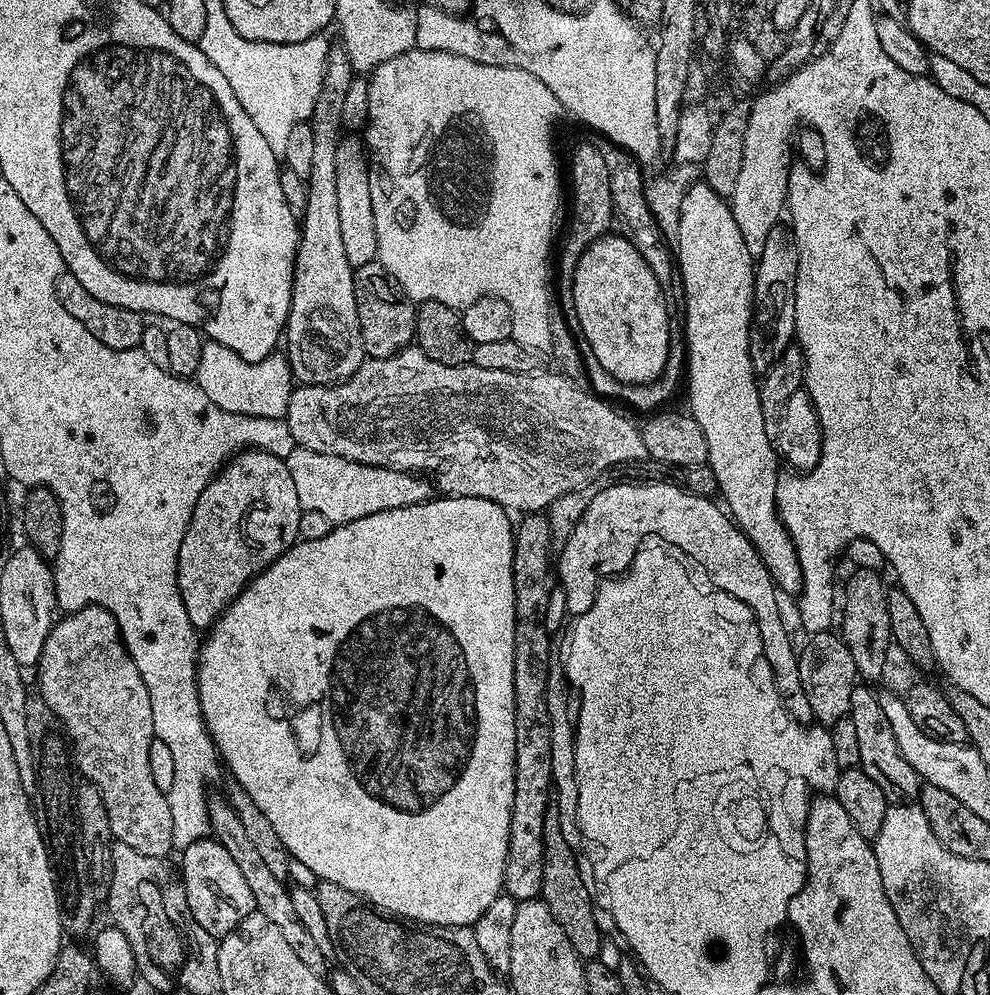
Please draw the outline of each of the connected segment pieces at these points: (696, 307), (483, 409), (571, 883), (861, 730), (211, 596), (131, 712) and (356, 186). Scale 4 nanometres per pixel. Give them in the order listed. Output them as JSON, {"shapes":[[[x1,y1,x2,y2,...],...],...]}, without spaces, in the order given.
{"shapes":[[[689,183,686,187,685,202,685,222,682,230,678,234,678,250,674,254,675,263,678,265,678,275,684,281,684,335,686,337,686,380,688,376,688,404,690,414,702,426,702,434,706,434,706,450,708,451,708,462,706,467,714,474,716,487,719,495,724,495,722,504,730,513,735,525,740,531,746,534,746,538,758,550,766,570,772,575,772,581,776,583,777,589,781,593,799,593,805,587,802,578,802,566,798,562,798,554,794,542,790,538,788,531,784,529,784,523,780,520,780,515,776,513,776,460,778,462,778,452,774,444,766,436,766,429,763,425,762,406,759,404,760,385,758,383,758,372,750,358,748,349,748,339,752,329,754,319,754,297,756,294,756,265,750,250,746,250,746,242,742,238,742,230,738,230,738,222,734,222,731,203,725,197,719,196,714,190,700,190,697,183]],[[409,346,403,352,394,354,390,358,368,358,360,365,360,369,348,380,341,380,338,384,300,384,293,387,288,403,286,417,290,426,290,434,294,434,297,445,301,448,318,450,318,454,334,454,359,464,369,464,379,468,393,468,399,472,423,474,430,478,431,483,439,488,441,493,450,496,475,496,486,498,498,506,508,509,509,513,527,514,529,512,544,512,554,502,554,498,562,498,562,494,570,494,570,490,578,490,586,486,602,470,610,466,618,466,618,462,634,462,643,460,648,455,646,446,642,442,642,434,637,425,632,425,620,412,611,408,607,399,601,398,595,391,581,386,577,381,568,379,559,371,537,371,535,374,527,372,507,372,506,370,482,370,477,364,459,364,446,366,442,362,434,362,420,348]],[[549,810,544,823,544,865,540,896,550,914,554,914,554,922,558,922,566,938,570,938,570,946,574,946,580,959,592,962,599,957,602,935,600,936,600,924,596,921,596,908,592,905,591,894,588,893,589,881,586,876,584,881,576,856,578,856,577,849,572,848,570,842,566,842,566,838,562,835,560,815,554,810]],[[858,686,854,694,850,694,848,715,851,716,858,733,858,754,860,755,858,767,870,778,874,778,875,784,882,789,882,794,886,794,889,805,915,804,920,799,922,787,920,775,916,773,914,766,910,766,910,762,906,762,906,758,902,756,902,750,898,748,898,742,894,740,894,730,890,730,890,722,886,722,886,714,882,711,879,695,875,691,872,693,868,688,871,687]],[[250,448,237,452,223,468,217,472,214,479,198,494,198,502,194,506,194,514,190,518,190,526,186,526,186,538,182,538,182,546,178,550,178,590,182,594,182,606,186,606,186,614,190,614,190,622,197,630,207,630,216,623,224,611,232,604,235,596,240,596,242,590,259,572,265,572,286,549,291,548,298,540,298,518,301,514,298,493,294,487,294,478,290,478,290,470,285,457,263,452,261,448]],[[91,604,77,612,61,615,48,631,46,646,42,646,40,663,35,665,35,672,40,679,40,696,45,706,68,731,66,736,79,775,100,792,113,837,119,843,130,846,130,850,138,850,138,854,167,857,168,851,174,848,174,821,170,818,167,795,158,790,150,774,150,742,158,736,154,730,150,690,128,653,114,614,102,606]],[[345,134,338,142,338,159,336,167,336,181,338,185,338,219,342,230,342,242,346,249,346,258,350,258,352,269,361,268,373,263,377,259,378,234,374,230,374,206,370,202,370,174,368,162,370,153,359,135]]]}

